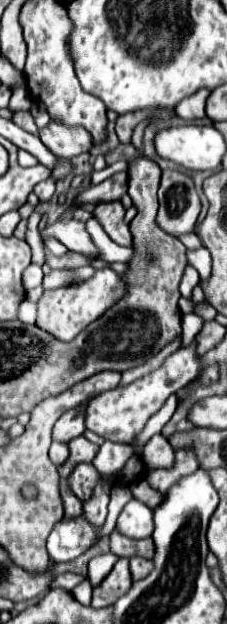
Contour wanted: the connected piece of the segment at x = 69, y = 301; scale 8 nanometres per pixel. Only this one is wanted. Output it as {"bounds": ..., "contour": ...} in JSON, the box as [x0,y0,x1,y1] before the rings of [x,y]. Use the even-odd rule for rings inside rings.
{"bounds":[36,268,126,342],"contour":[[[110,268],[98,270],[92,278],[72,284],[66,288],[56,288],[56,290],[46,290],[44,296],[38,300],[38,320],[36,324],[50,332],[52,336],[70,342],[76,334],[80,334],[90,322],[100,318],[108,308],[112,308],[122,296],[126,294],[126,284],[122,282],[122,276],[118,276]]]}

